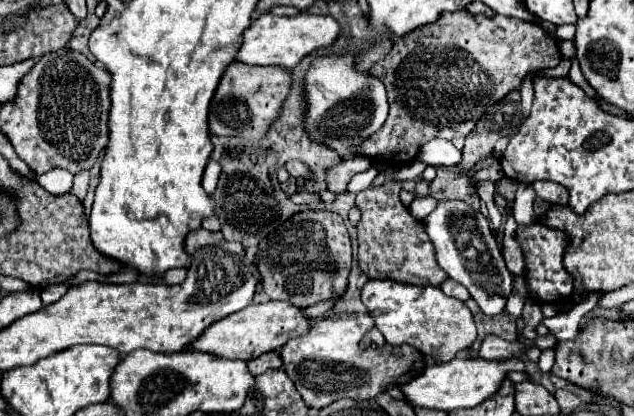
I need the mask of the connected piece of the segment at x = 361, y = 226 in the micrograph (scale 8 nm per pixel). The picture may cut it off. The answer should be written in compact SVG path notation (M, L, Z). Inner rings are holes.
M386 182L380 188L366 188L356 194L356 206L362 212L362 218L356 226L358 230L358 264L360 270L368 278L376 280L398 280L404 284L418 284L418 286L438 286L438 274L444 274L440 268L432 268L434 264L434 248L424 232L424 224L410 216L408 208L400 202L400 184Z

